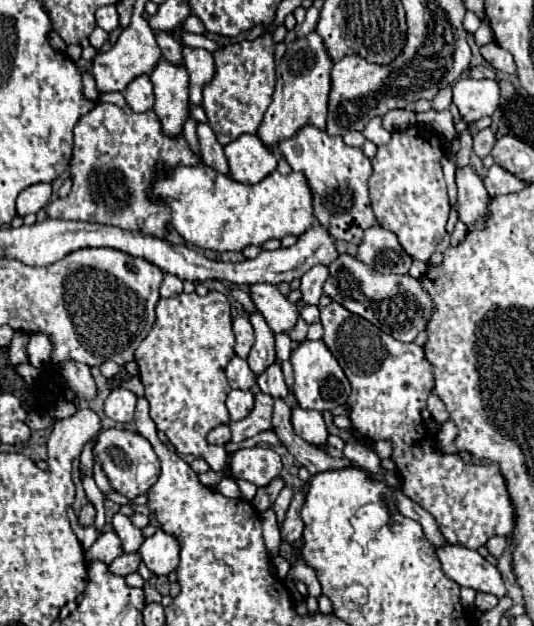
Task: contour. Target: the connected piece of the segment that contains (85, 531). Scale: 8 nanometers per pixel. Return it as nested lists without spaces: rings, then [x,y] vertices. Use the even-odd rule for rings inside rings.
[[[74,517],[74,521],[72,521],[72,527],[74,527],[74,533],[76,533],[76,537],[78,537],[78,541],[82,543],[84,549],[90,549],[90,547],[94,545],[94,541],[100,537],[100,531],[98,531],[94,525],[82,527],[82,525],[76,521],[76,517]]]

